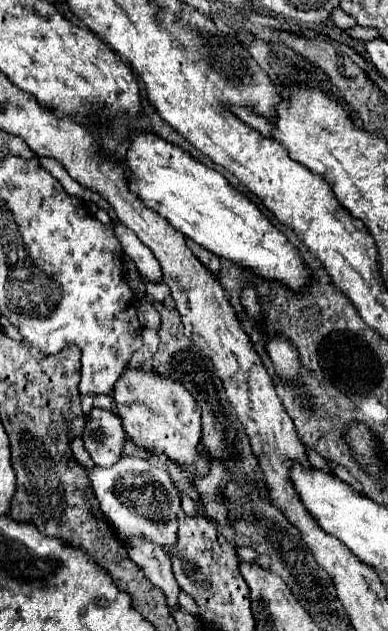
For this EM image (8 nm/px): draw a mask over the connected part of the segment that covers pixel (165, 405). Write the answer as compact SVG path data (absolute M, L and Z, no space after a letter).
M127 368L125 374L119 376L113 388L113 402L117 402L117 414L123 420L123 428L131 442L135 442L139 448L143 448L149 454L165 454L169 460L177 462L187 474L193 476L207 476L211 460L205 456L203 450L199 450L201 444L201 408L197 400L189 394L187 388L183 388L181 382L171 380L169 376L157 374L153 370L143 368Z

